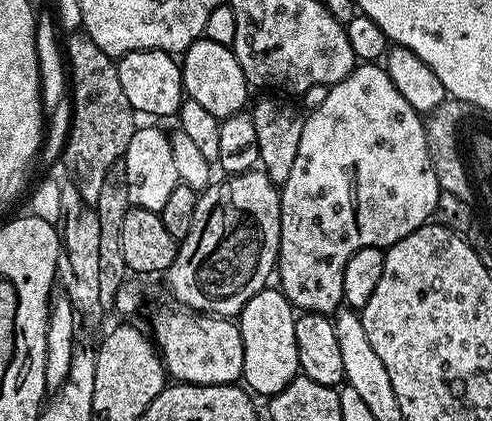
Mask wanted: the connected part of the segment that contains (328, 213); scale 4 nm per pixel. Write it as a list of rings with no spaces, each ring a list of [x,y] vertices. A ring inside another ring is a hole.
[[[361,63],[350,71],[337,85],[329,86],[327,99],[320,103],[317,109],[312,110],[304,118],[302,139],[299,140],[299,149],[296,152],[295,163],[292,164],[291,175],[279,189],[281,195],[281,246],[277,252],[276,280],[285,298],[293,304],[294,310],[307,313],[324,313],[333,315],[342,308],[345,296],[343,295],[343,271],[347,267],[347,259],[360,249],[375,247],[381,249],[395,244],[399,239],[411,235],[419,226],[426,224],[434,216],[436,201],[441,195],[439,179],[435,179],[435,167],[431,163],[431,155],[425,138],[425,121],[422,114],[417,112],[403,95],[391,83],[388,73],[377,63]]]

